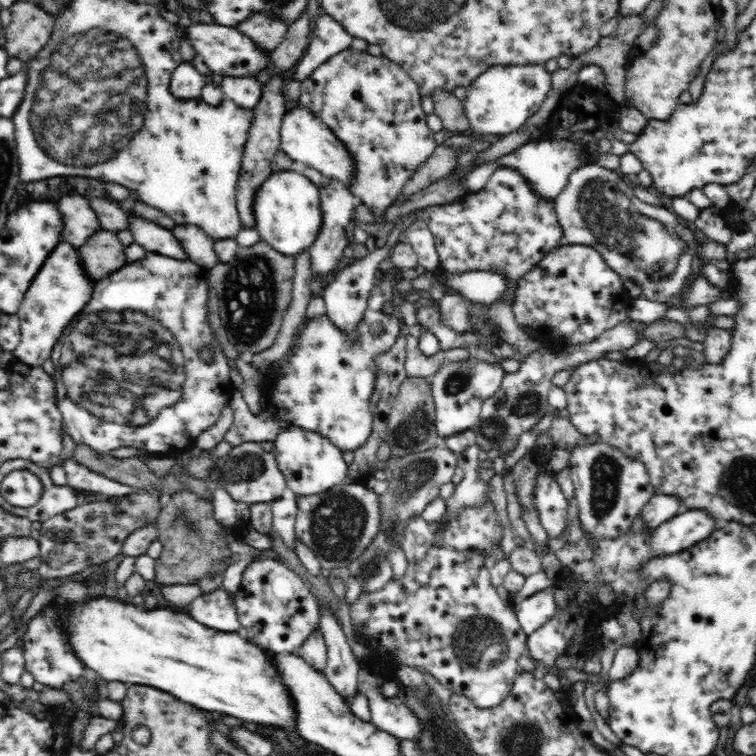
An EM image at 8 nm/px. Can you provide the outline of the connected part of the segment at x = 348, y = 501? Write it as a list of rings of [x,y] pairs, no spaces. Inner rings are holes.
[[[346,481],[342,484],[332,486],[320,494],[312,496],[299,495],[297,500],[297,515],[295,520],[295,533],[298,540],[314,551],[316,558],[320,561],[323,569],[328,571],[334,568],[346,568],[354,558],[364,554],[364,550],[372,544],[374,536],[380,531],[380,503],[379,494],[368,489],[360,481]]]

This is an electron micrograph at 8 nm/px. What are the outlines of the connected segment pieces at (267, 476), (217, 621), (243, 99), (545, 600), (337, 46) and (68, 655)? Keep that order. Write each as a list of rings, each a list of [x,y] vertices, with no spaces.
[[[244,442],[232,447],[230,452],[215,460],[208,480],[211,487],[219,484],[234,500],[246,504],[271,503],[287,489],[284,475],[279,471],[274,451],[266,452],[260,442]]]
[[[220,587],[219,590],[198,596],[198,598],[188,606],[188,610],[190,610],[188,615],[190,615],[192,619],[198,620],[198,622],[210,629],[225,632],[237,632],[240,630],[241,625],[238,621],[238,614],[236,613],[236,598],[232,598],[228,594],[228,591],[226,591],[226,588]]]
[[[225,76],[220,88],[237,106],[253,109],[260,102],[263,84],[255,78]]]
[[[548,587],[515,604],[515,614],[527,635],[545,626],[558,611],[554,590]]]
[[[328,13],[320,15],[310,35],[310,42],[296,67],[288,77],[306,81],[328,58],[350,47],[352,35]]]
[[[46,610],[46,616],[38,614],[30,620],[28,630],[21,637],[23,656],[25,659],[25,670],[30,672],[38,684],[43,684],[45,688],[58,688],[64,690],[62,686],[68,684],[70,680],[84,681],[84,668],[82,662],[76,658],[75,651],[67,645],[66,636],[59,633],[59,626],[55,626],[55,618],[51,618],[51,610]]]

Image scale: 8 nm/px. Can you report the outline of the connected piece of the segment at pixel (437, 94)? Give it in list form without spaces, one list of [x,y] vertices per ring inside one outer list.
[[[436,88],[431,95],[436,116],[442,120],[444,129],[462,133],[467,130],[468,121],[464,116],[463,101],[456,95]]]

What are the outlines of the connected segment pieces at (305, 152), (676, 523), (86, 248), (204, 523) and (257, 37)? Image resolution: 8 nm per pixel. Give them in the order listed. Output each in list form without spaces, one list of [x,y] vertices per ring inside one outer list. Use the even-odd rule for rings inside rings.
[[[296,106],[286,112],[281,123],[281,151],[293,161],[298,160],[347,188],[354,184],[354,178],[357,177],[357,163],[353,161],[353,156],[346,149],[346,145],[306,107]]]
[[[687,510],[674,515],[654,529],[652,558],[686,550],[688,546],[708,538],[720,525],[703,510]]]
[[[102,228],[96,230],[77,252],[84,272],[93,282],[120,270],[127,262],[125,247],[116,233]]]
[[[186,487],[175,491],[168,502],[163,501],[163,505],[164,508],[160,508],[160,518],[156,520],[156,527],[164,550],[161,551],[162,558],[156,560],[155,582],[160,585],[190,585],[200,582],[201,578],[213,576],[217,572],[217,562],[230,556],[230,550],[224,544],[224,536],[232,536],[232,532],[240,530],[242,524],[226,528],[214,518],[212,500],[204,495],[194,494]]]
[[[255,11],[250,18],[236,26],[242,34],[252,38],[261,50],[270,53],[284,40],[288,27],[288,22],[269,14],[269,11]]]

